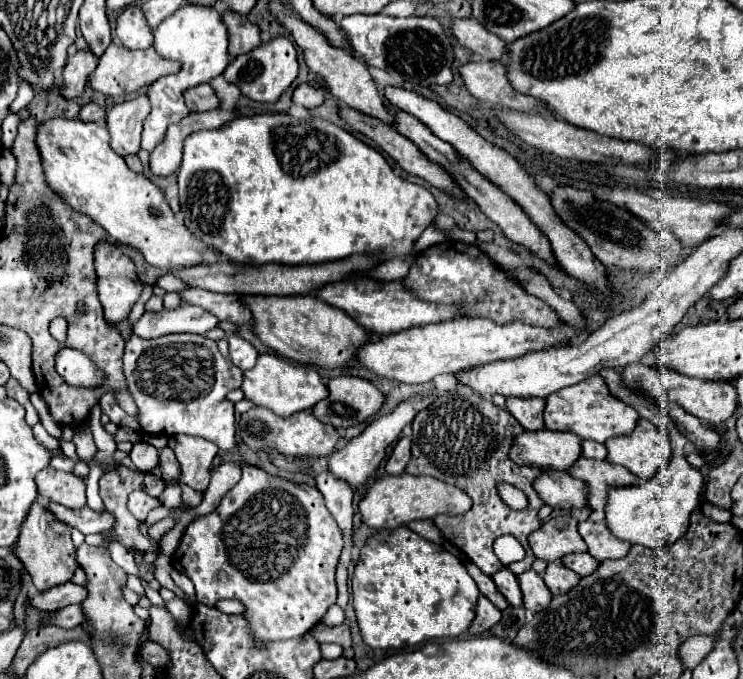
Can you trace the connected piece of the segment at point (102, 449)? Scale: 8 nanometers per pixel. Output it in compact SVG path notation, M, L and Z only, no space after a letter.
M95 406L89 416L89 420L90 429L97 446L97 454L95 454L91 460L85 460L85 462L87 462L89 466L91 466L93 462L99 462L99 464L105 468L105 472L113 472L113 470L117 470L117 468L121 466L121 462L113 458L113 454L115 454L115 450L117 450L117 442L115 442L113 434L109 434L109 432L103 428L103 424L101 424L99 418L101 418L101 406Z

